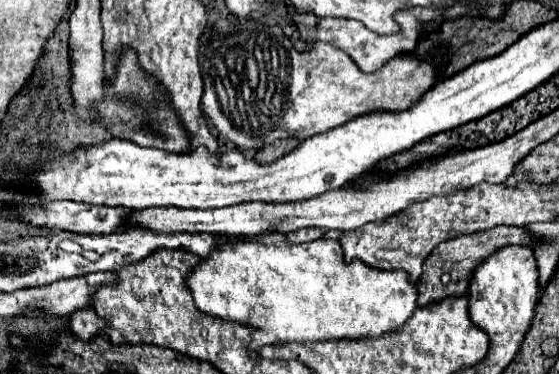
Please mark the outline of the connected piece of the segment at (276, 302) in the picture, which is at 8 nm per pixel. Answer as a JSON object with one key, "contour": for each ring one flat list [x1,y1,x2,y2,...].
{"contour":[[273,233,273,235,261,235,261,237,255,237,255,239,243,239,243,241,239,241,239,243,225,243,225,245,221,245,219,249,215,249,207,259,203,259,199,265,197,265,197,269,193,271,193,275,189,277,189,289,191,289,191,293,193,293,193,299,195,299,195,305,201,309,201,311,205,311,205,313,209,313,209,315,215,315,215,317,221,317,221,319,225,319,225,321,237,321,237,323,243,323,243,325,251,325,253,327,252,331,252,341,249,345,249,350,251,351,259,351,261,347,265,347,265,345,273,345,273,343,277,343,277,341,281,341,281,343,285,343,285,341,295,341,295,343,315,343,315,341,337,341,337,339,369,339,369,337,381,337,381,335,385,335,385,333,389,333,389,331,397,331,399,327,403,327,403,323,407,323,409,321,409,317,413,317,413,313,417,311,417,283,411,283,411,279,409,279,409,275,405,273,405,271,401,271,401,269,393,269,393,271,381,271,381,269,377,269,377,267,369,267,367,263,361,263,359,259,353,259,351,263,345,263,345,259,343,259,343,249,341,249,341,245,339,245,339,241,331,241,331,239,317,239,317,241,311,241,311,243,303,243,303,245,291,245,291,243,287,243,285,241,285,235,283,233]]}

